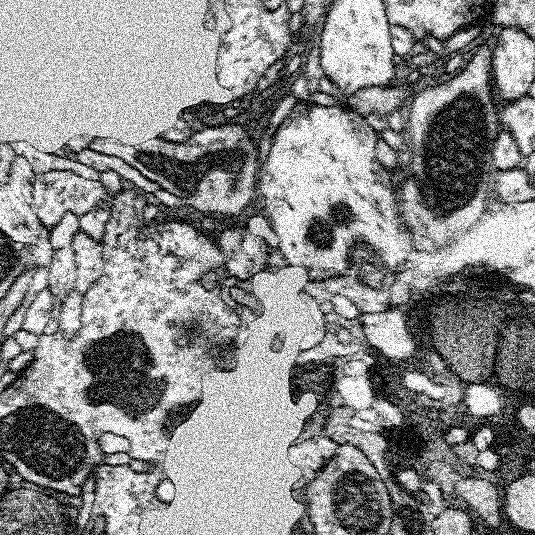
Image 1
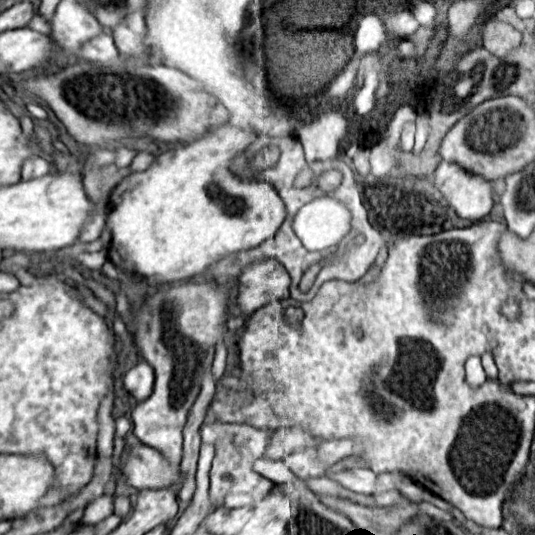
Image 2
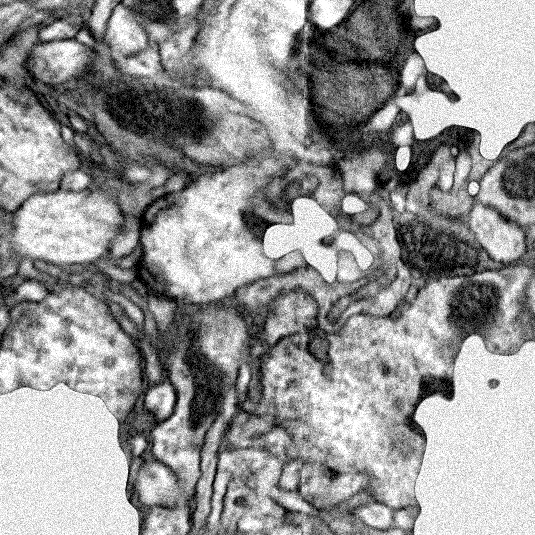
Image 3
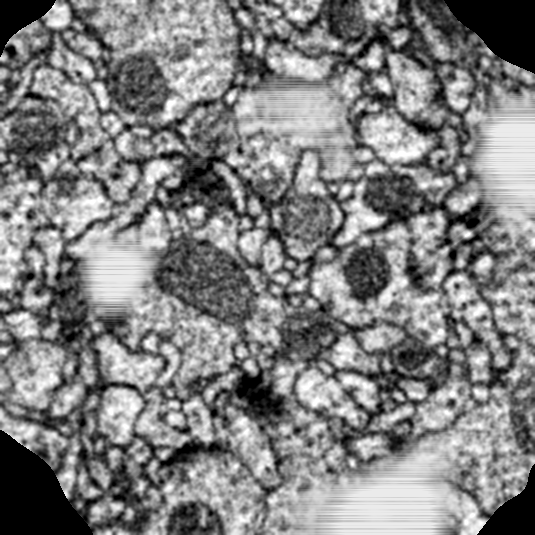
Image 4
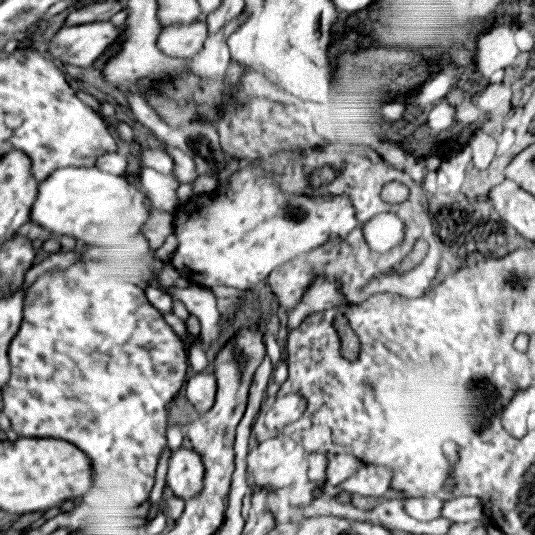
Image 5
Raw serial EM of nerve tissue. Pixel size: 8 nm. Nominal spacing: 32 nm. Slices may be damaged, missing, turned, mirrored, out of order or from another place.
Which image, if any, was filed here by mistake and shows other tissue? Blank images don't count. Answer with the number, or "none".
4

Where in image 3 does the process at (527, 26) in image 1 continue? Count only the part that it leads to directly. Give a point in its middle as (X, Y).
(11, 65)

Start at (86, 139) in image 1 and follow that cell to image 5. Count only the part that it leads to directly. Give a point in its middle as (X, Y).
(185, 474)

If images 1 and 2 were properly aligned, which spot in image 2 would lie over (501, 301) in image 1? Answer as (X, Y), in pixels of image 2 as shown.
(264, 34)

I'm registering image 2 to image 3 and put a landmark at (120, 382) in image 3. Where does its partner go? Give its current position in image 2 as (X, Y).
(97, 366)

